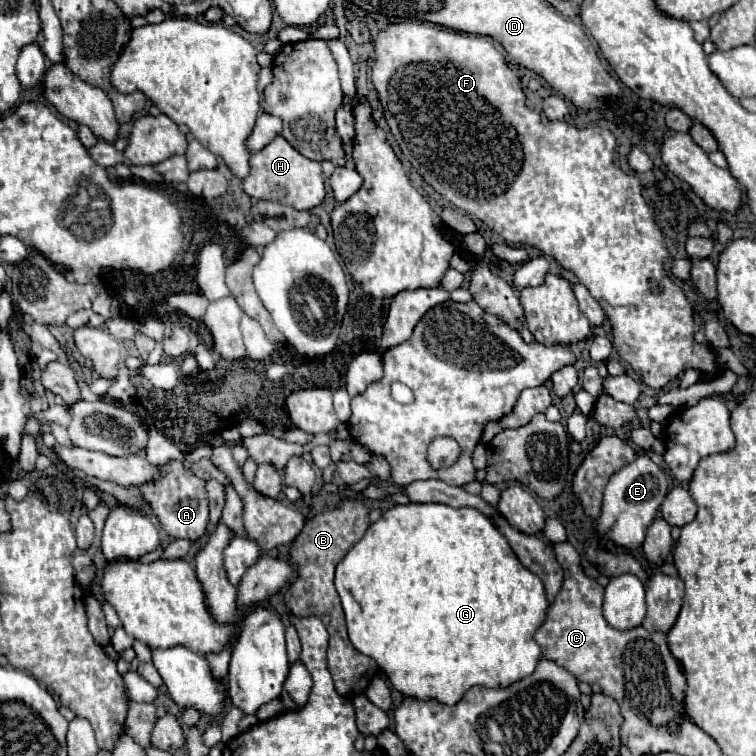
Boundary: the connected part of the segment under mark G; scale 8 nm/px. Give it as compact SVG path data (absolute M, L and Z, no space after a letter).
M407 504L393 506L383 516L369 526L365 536L345 554L345 558L337 564L335 570L335 588L341 596L341 604L347 618L347 630L351 644L365 656L373 658L381 670L385 670L389 682L403 696L417 700L439 700L447 706L455 706L469 688L485 686L485 688L503 688L511 686L517 680L529 676L537 662L541 660L541 648L533 640L533 634L543 624L547 614L547 596L543 592L543 582L531 574L511 550L507 538L493 526L493 522L473 508L451 508L447 504Z

